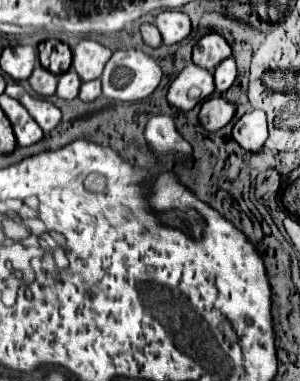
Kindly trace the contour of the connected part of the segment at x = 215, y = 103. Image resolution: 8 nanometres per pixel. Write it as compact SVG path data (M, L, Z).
M214 96L214 98L208 98L202 104L198 120L206 130L216 132L216 130L220 130L222 126L226 126L232 120L234 112L236 112L236 106L232 102L224 100L222 96Z

